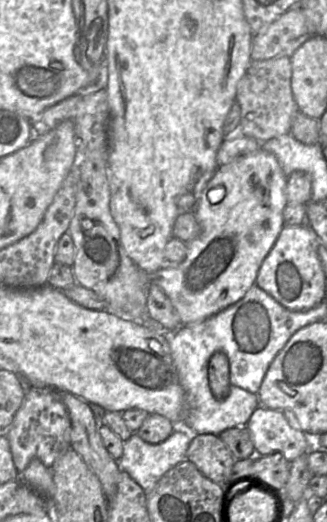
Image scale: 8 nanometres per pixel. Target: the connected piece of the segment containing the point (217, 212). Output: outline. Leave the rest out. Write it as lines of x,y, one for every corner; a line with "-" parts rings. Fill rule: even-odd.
262,143
260,144
261,148
258,151
239,157
228,164
218,166
215,174
206,184
205,188
201,192
199,202
193,213
200,226
200,234
196,239
190,242
184,242
187,250
184,261
175,267
165,265
154,273
147,273
148,277
153,279
152,283
157,284
171,301
173,307
178,312
183,325
198,323
242,299
247,291
252,286
256,285
257,274
261,264
274,246
279,234
282,231
282,228
284,227
283,212
288,203
286,197
287,176
284,174
276,156
273,153
263,149

